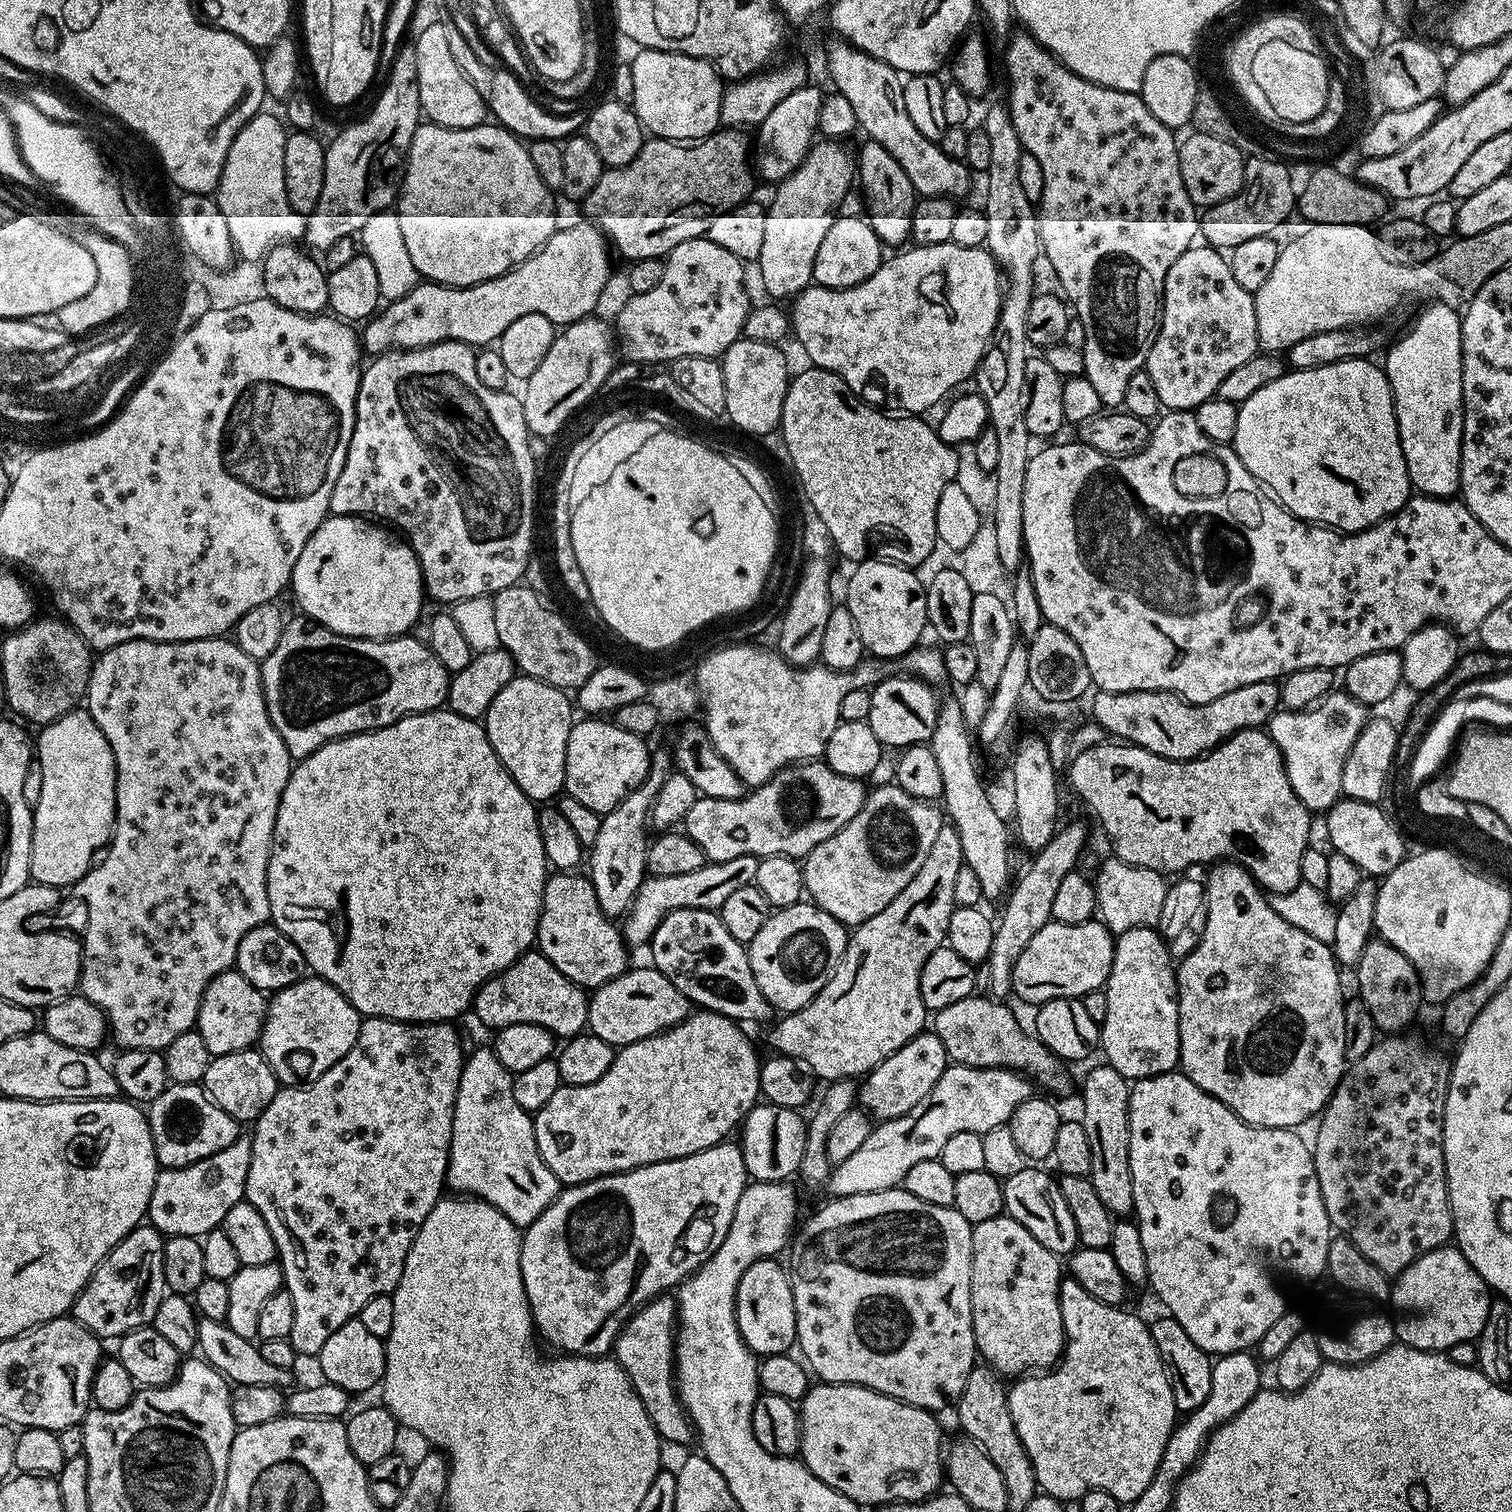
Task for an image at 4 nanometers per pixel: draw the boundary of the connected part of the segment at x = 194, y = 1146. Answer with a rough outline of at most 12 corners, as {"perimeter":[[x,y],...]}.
{"perimeter":[[200,1084],[147,1105],[156,1162],[181,1168],[241,1139]]}

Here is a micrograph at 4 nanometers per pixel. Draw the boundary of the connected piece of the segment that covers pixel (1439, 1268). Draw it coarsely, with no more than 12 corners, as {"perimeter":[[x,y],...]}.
{"perimeter":[[1455,1246],[1395,1277],[1399,1343],[1475,1341],[1493,1297]]}

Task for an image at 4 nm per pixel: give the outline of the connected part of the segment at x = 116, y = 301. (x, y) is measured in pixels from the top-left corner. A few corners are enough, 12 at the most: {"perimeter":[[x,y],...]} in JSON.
{"perimeter":[[79,233],[94,258],[94,290],[54,314],[61,332],[84,336],[127,304],[133,253]]}

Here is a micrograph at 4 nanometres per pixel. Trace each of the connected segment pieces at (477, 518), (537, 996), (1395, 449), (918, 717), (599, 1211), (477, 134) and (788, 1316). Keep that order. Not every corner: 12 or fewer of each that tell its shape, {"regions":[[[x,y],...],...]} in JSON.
{"regions":[[[477,349],[360,374],[329,513],[405,532],[451,606],[521,583],[524,402]],[[548,970],[474,1000],[491,1030],[537,1024],[564,1038],[588,1022],[585,989]],[[1368,358],[1285,371],[1234,447],[1298,519],[1341,534],[1413,491]],[[899,674],[871,689],[868,725],[885,748],[928,744],[936,698]],[[739,1143],[565,1187],[523,1229],[532,1322],[607,1357],[616,1308],[722,1246]],[[499,124],[412,139],[394,211],[419,275],[468,288],[558,228]],[[756,1258],[738,1282],[736,1325],[757,1357],[797,1343],[789,1273]]]}

